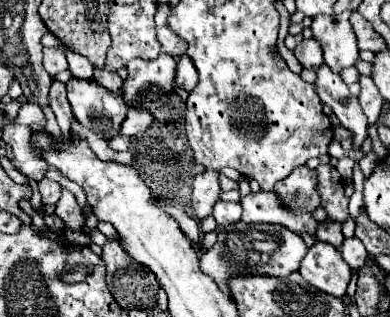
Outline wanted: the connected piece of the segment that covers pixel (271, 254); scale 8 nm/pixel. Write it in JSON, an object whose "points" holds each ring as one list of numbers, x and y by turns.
{"points":[[232,223,228,227,218,229,218,241,216,245,200,257,202,271,210,275,226,295,230,295,230,289,226,287,226,279,234,275,234,271,242,271,248,275,274,275,274,277,286,277,292,271,298,271,300,259,306,255,308,247,304,239,282,225,272,223]]}

